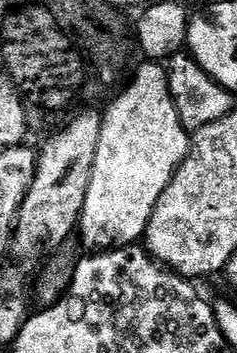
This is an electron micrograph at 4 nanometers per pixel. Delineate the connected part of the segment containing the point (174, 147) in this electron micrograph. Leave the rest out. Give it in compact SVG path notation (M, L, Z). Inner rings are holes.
M144 61L137 69L132 84L109 105L108 112L103 112L100 121L98 153L94 157L90 189L78 224L78 239L80 235L81 241L89 247L87 250L99 253L139 244L162 193L170 185L176 170L184 164L189 150L190 133L182 125L172 100L167 70L159 62Z

